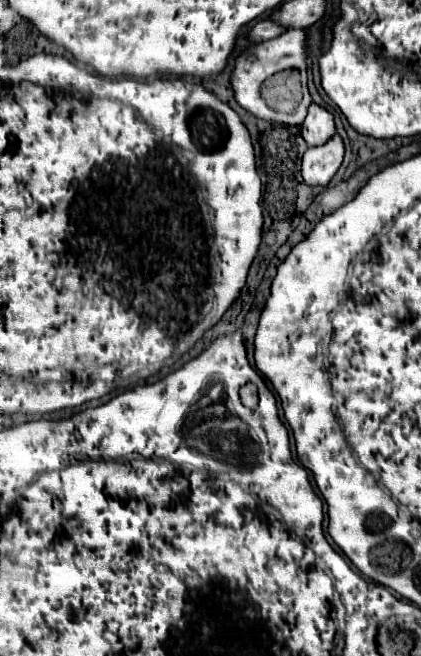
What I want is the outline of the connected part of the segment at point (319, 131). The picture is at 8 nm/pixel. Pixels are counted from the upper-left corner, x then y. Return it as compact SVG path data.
M312 103L308 107L308 115L302 123L302 137L306 139L306 143L312 145L322 145L326 143L332 135L336 133L334 129L334 117L330 111L326 111L324 107L320 107L318 103Z

